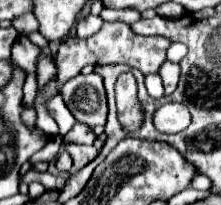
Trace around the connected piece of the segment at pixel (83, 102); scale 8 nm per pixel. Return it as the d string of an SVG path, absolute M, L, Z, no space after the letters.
M77 74L61 86L61 96L77 122L103 126L107 118L107 96L99 74Z

